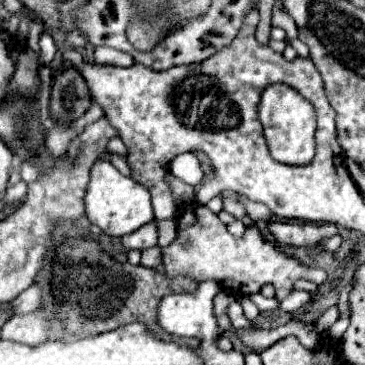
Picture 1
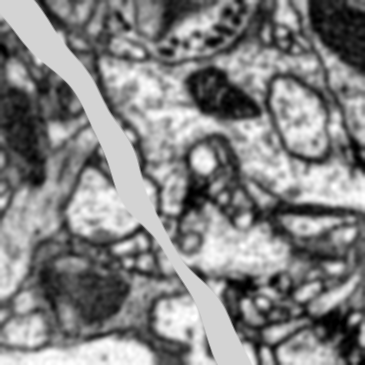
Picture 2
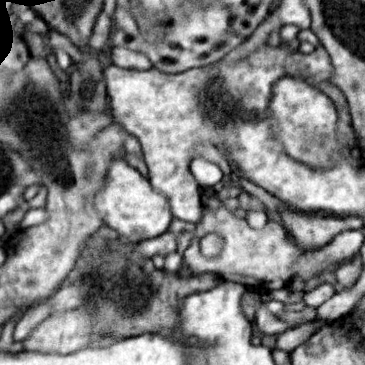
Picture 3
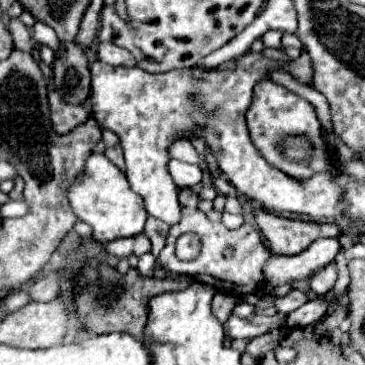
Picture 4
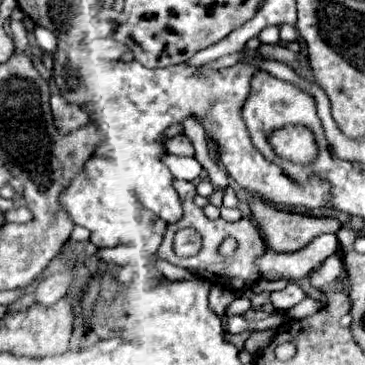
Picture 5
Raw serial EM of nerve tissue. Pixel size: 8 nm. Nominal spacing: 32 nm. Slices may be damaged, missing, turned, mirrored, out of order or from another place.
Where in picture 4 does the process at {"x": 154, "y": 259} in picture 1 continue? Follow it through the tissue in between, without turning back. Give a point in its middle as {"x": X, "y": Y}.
{"x": 147, "y": 263}

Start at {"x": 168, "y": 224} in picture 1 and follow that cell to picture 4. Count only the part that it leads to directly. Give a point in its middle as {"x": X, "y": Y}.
{"x": 158, "y": 231}

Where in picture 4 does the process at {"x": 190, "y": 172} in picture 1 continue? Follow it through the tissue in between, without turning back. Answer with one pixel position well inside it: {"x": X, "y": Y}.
{"x": 186, "y": 175}

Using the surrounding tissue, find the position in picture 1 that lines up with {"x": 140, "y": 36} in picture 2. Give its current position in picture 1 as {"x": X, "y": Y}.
{"x": 128, "y": 43}

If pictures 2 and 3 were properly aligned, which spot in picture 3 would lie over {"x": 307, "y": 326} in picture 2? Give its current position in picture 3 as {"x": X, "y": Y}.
{"x": 323, "y": 328}

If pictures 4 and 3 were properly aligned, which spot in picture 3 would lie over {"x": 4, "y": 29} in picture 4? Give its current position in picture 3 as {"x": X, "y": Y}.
{"x": 18, "y": 37}

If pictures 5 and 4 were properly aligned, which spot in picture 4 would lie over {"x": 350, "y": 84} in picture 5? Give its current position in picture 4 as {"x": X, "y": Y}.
{"x": 351, "y": 89}

